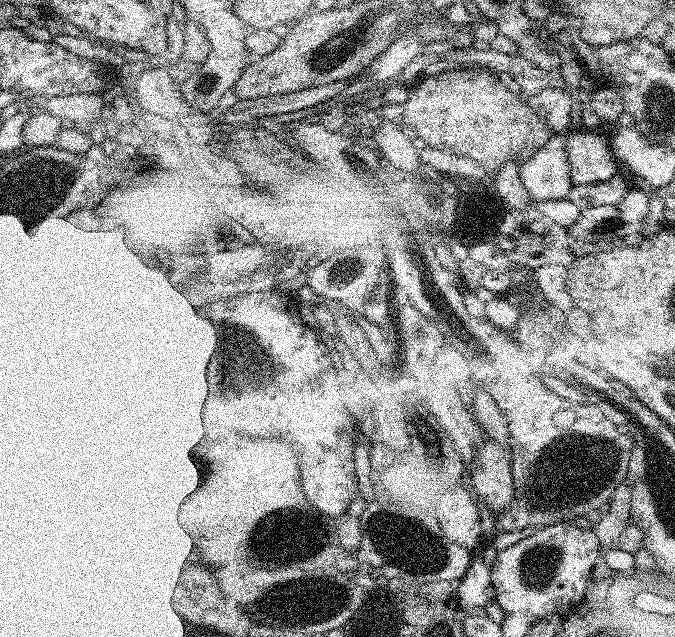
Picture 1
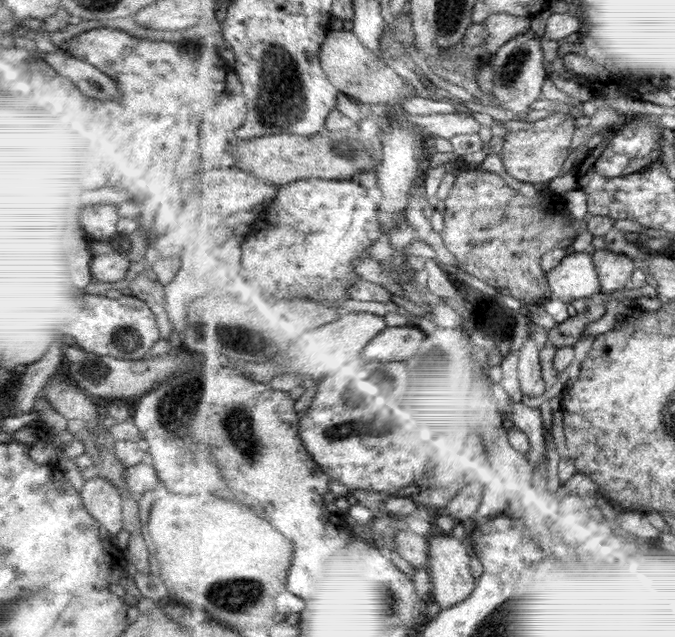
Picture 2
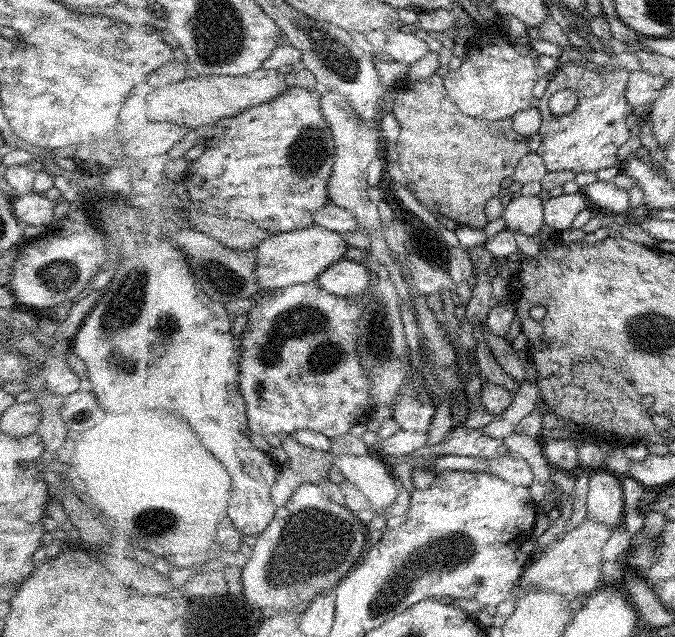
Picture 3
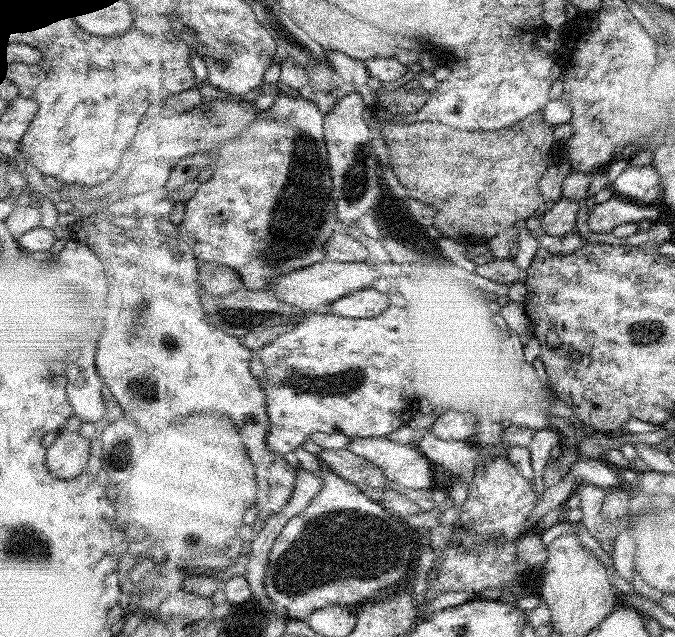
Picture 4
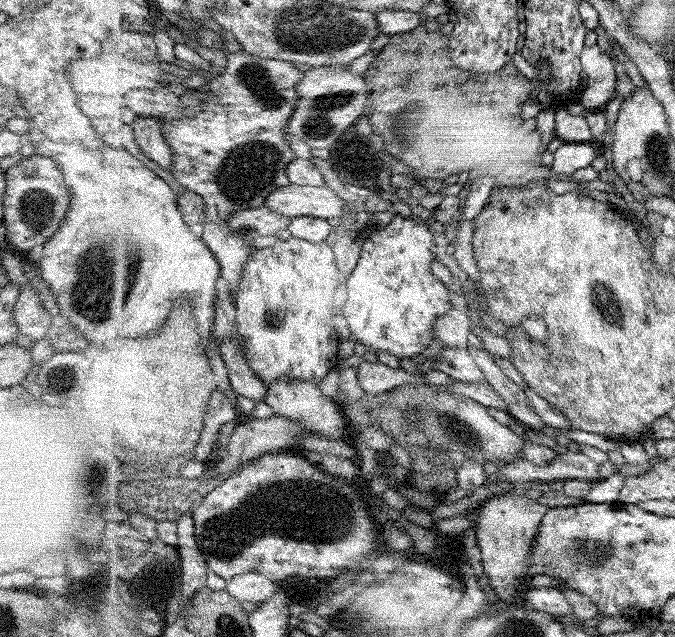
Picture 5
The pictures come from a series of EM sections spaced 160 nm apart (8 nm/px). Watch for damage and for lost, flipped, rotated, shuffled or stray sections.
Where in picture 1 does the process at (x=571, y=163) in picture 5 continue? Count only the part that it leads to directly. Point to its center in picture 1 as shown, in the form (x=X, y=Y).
(x=591, y=158)

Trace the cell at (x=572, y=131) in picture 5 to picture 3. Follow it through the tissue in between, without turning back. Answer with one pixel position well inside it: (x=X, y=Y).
(x=604, y=193)

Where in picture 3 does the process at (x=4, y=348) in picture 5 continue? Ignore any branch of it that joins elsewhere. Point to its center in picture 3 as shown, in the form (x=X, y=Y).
(x=22, y=420)

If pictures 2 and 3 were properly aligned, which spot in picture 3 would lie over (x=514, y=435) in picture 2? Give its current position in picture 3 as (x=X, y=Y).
(x=480, y=388)

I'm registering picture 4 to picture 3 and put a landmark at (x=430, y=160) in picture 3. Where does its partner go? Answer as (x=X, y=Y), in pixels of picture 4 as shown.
(x=432, y=185)

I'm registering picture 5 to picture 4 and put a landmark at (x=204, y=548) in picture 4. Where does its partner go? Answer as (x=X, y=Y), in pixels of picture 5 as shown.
(x=142, y=488)

